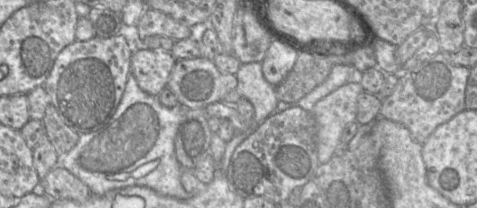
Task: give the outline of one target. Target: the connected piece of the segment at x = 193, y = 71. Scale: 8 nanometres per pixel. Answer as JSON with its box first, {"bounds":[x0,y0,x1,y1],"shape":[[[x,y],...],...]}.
{"bounds":[167,57,237,109],"shape":[[[204,57],[177,60],[167,87],[184,109],[199,109],[220,102],[237,88],[234,74],[222,73]]]}

